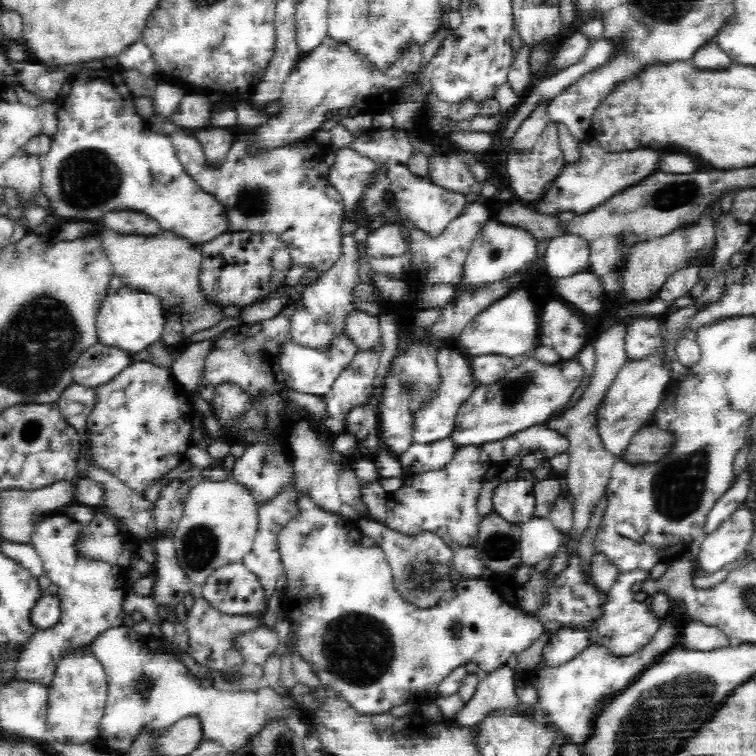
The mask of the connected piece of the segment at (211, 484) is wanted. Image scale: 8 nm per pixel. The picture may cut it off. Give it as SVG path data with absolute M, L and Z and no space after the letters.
M225 477L222 481L202 478L188 490L183 512L172 534L176 560L188 577L190 585L204 586L208 577L221 566L243 562L243 558L251 551L256 532L256 499L242 485Z

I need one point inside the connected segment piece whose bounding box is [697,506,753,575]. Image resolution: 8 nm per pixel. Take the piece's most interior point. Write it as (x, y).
(724, 546)

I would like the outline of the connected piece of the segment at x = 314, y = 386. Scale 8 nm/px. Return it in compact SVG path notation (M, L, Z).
M332 330L332 334L328 334L328 342L324 342L324 346L308 347L284 344L278 355L283 381L288 388L296 392L324 398L332 392L332 386L339 381L344 370L350 368L351 362L355 360L355 354L360 349L359 343L344 330Z

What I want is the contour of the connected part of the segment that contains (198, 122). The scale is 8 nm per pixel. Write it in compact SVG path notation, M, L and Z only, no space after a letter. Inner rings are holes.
M186 92L182 97L176 112L171 114L174 124L190 130L204 130L206 116L210 115L211 106L208 104L206 95L200 92Z

